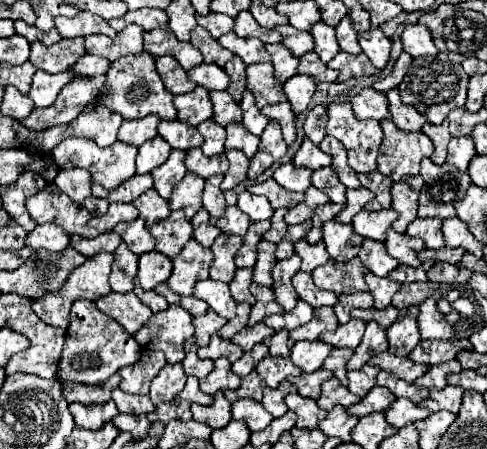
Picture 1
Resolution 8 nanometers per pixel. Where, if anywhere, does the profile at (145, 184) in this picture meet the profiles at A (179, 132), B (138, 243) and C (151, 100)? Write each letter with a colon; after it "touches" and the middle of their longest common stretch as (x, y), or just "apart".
A: apart
B: apart
C: apart

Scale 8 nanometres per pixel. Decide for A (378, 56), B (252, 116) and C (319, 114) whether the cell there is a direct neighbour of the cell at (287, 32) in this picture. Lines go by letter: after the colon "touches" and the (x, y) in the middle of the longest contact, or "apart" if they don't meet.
A: apart
B: apart
C: apart

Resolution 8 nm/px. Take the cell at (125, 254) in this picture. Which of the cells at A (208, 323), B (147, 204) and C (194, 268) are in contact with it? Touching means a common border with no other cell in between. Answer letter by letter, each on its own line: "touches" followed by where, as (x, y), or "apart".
A: apart
B: apart
C: apart

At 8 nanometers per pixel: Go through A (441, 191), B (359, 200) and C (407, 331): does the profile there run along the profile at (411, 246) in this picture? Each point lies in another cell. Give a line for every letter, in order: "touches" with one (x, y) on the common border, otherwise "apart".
A: apart
B: apart
C: apart

